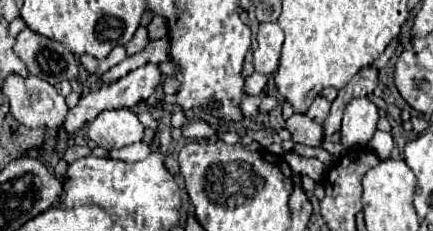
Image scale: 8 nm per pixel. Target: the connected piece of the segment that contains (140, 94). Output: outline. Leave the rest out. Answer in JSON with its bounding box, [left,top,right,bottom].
[63,63,163,133]

